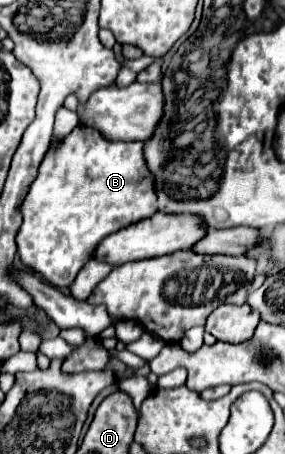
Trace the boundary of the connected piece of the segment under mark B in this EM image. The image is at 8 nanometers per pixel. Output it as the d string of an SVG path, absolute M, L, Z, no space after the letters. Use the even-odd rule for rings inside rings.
M78 125L54 151L48 151L40 163L38 177L30 185L30 191L22 203L24 221L16 235L22 263L30 269L36 269L36 273L56 287L70 287L78 271L90 259L94 259L94 251L104 237L136 221L152 217L158 211L158 195L154 179L150 179L150 171L146 169L142 147L144 143L108 141L98 129Z

